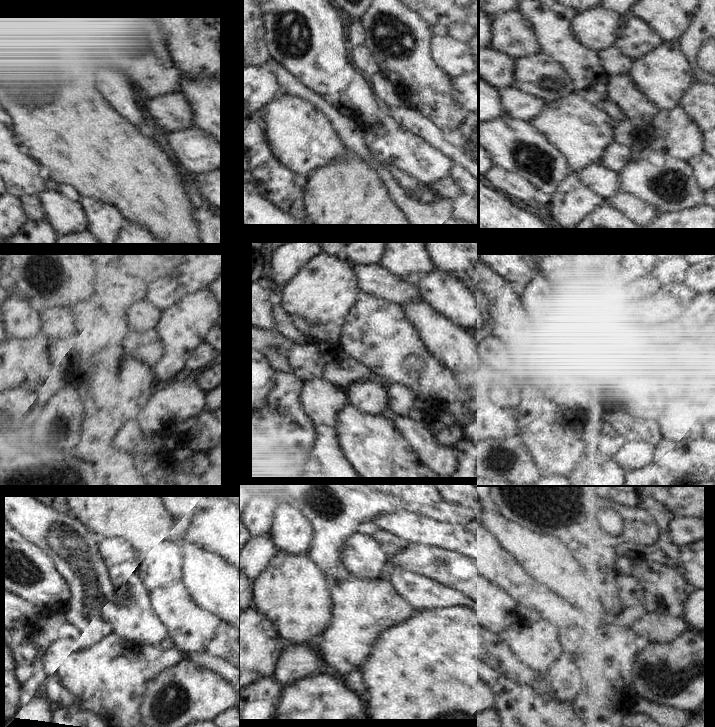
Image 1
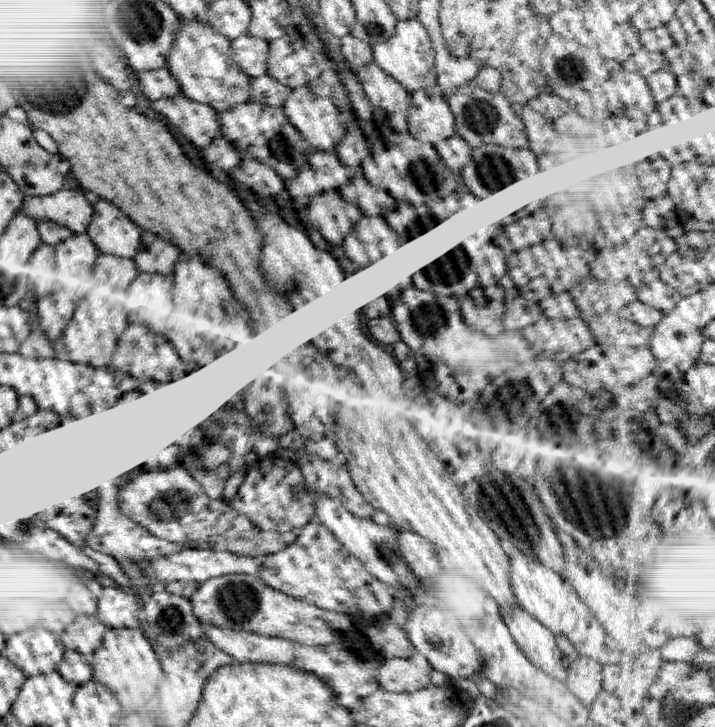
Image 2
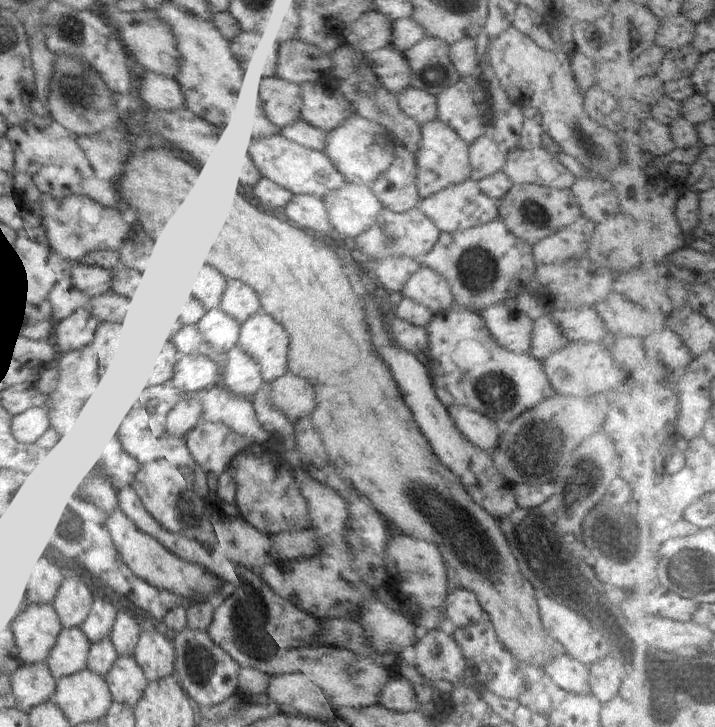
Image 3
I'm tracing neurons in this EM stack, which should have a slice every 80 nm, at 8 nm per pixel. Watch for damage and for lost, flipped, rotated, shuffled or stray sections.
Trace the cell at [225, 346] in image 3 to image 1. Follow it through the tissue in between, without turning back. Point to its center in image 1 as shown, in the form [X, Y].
[404, 257]

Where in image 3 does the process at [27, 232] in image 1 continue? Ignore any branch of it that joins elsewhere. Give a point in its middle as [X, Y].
[79, 330]

